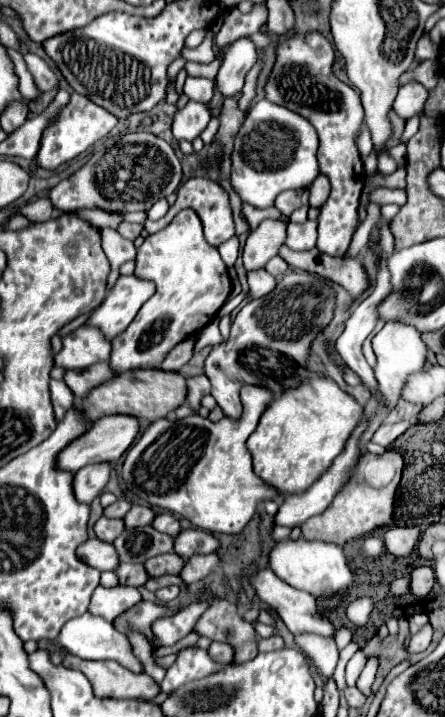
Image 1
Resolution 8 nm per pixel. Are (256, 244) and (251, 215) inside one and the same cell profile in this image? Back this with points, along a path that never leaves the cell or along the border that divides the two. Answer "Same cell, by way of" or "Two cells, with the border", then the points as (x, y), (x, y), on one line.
Two cells, with the border (249, 233), (252, 233), (254, 230), (256, 230), (257, 225), (260, 225), (264, 220), (272, 219), (285, 221), (285, 223), (287, 223)

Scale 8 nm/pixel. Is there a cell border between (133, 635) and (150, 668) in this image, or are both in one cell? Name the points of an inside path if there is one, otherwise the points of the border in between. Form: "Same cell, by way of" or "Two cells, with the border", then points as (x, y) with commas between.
Same cell, by way of (143, 652)

